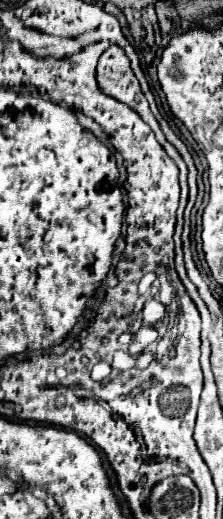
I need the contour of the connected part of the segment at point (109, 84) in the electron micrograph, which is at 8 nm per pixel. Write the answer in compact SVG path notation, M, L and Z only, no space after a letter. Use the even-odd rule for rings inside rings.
M110 45L104 53L102 53L102 57L100 57L100 61L98 61L98 69L96 69L96 79L98 79L98 85L100 85L100 89L106 93L106 95L110 95L110 97L114 97L114 99L118 99L118 101L122 101L122 103L126 103L128 107L132 107L148 125L150 125L150 129L156 133L156 139L158 139L158 143L166 149L166 153L174 159L174 161L180 161L180 163L176 163L178 165L178 169L180 169L180 187L182 187L182 195L180 195L180 207L184 209L186 207L186 201L188 201L188 183L186 183L186 175L188 175L188 169L186 169L186 163L184 163L184 159L180 157L180 153L176 151L176 147L174 145L170 145L168 141L166 141L166 137L164 137L164 133L162 133L162 129L160 129L160 125L158 125L158 121L156 121L156 117L152 115L152 111L150 111L150 107L148 107L148 101L146 101L146 97L144 97L144 93L142 93L142 89L140 89L140 83L138 83L138 79L136 79L136 75L132 73L132 67L130 67L130 59L126 57L126 53L124 53L124 49L120 47L120 45Z

